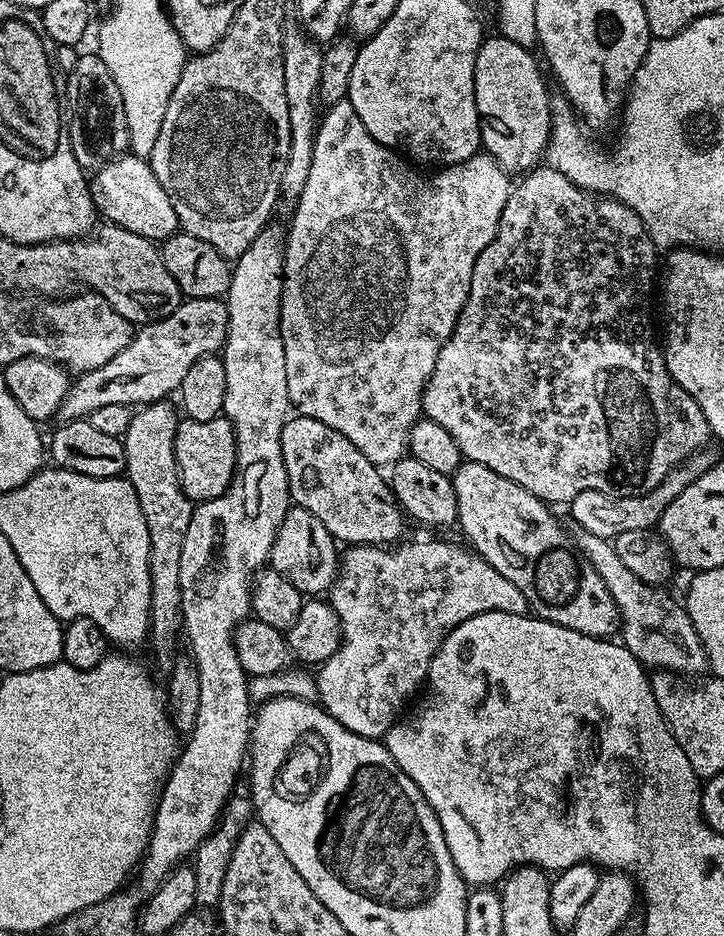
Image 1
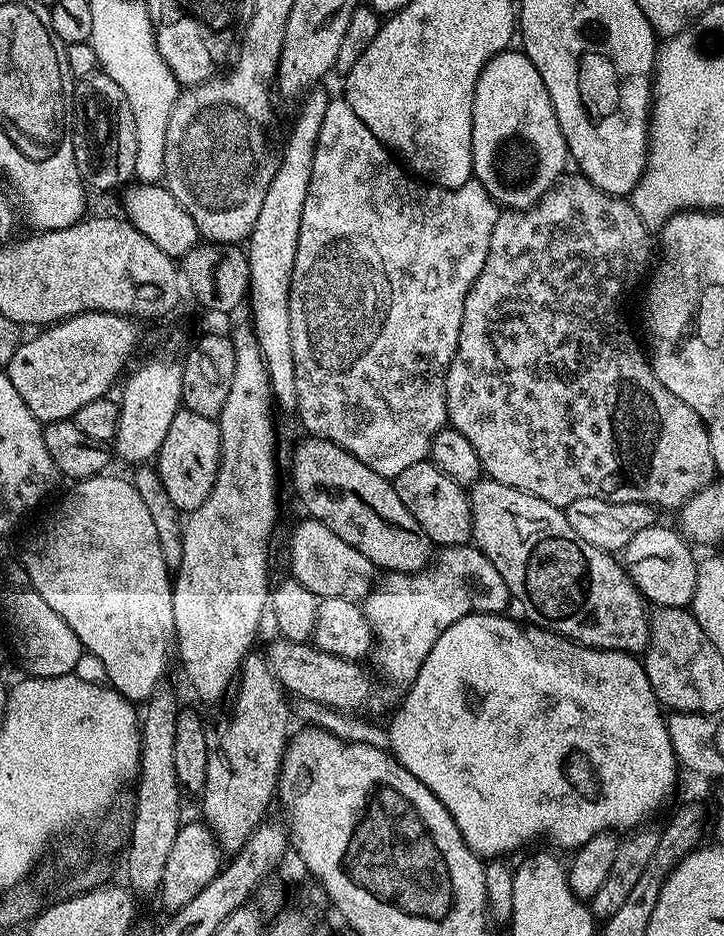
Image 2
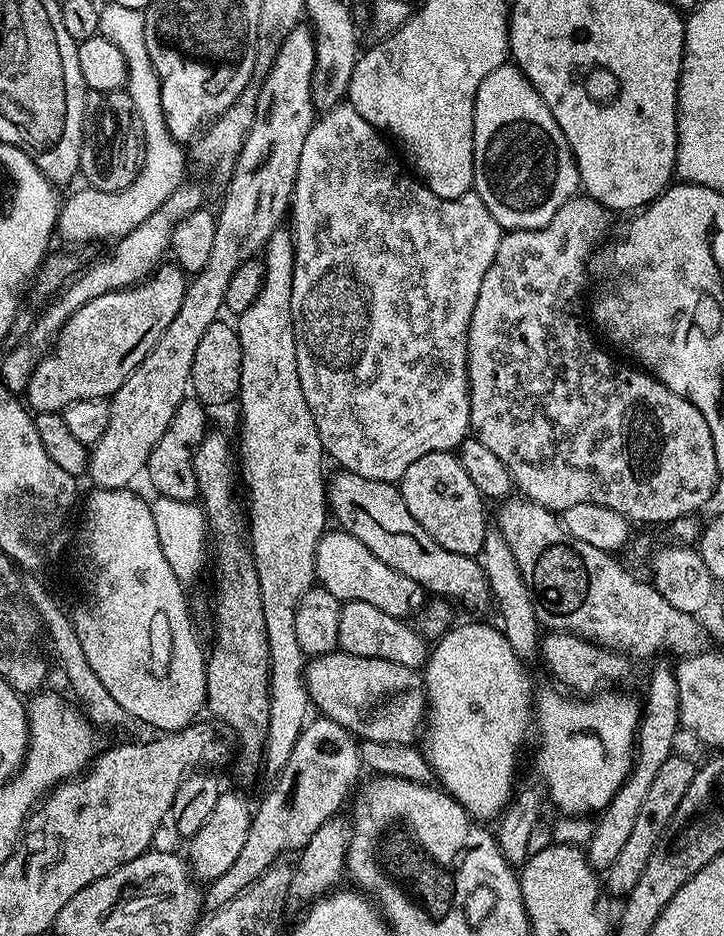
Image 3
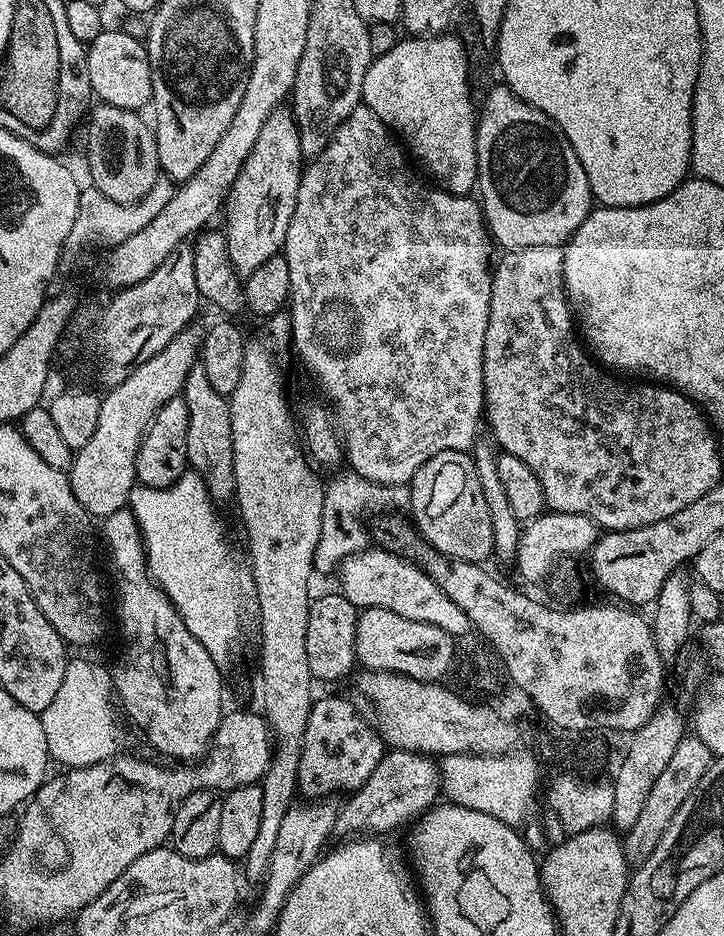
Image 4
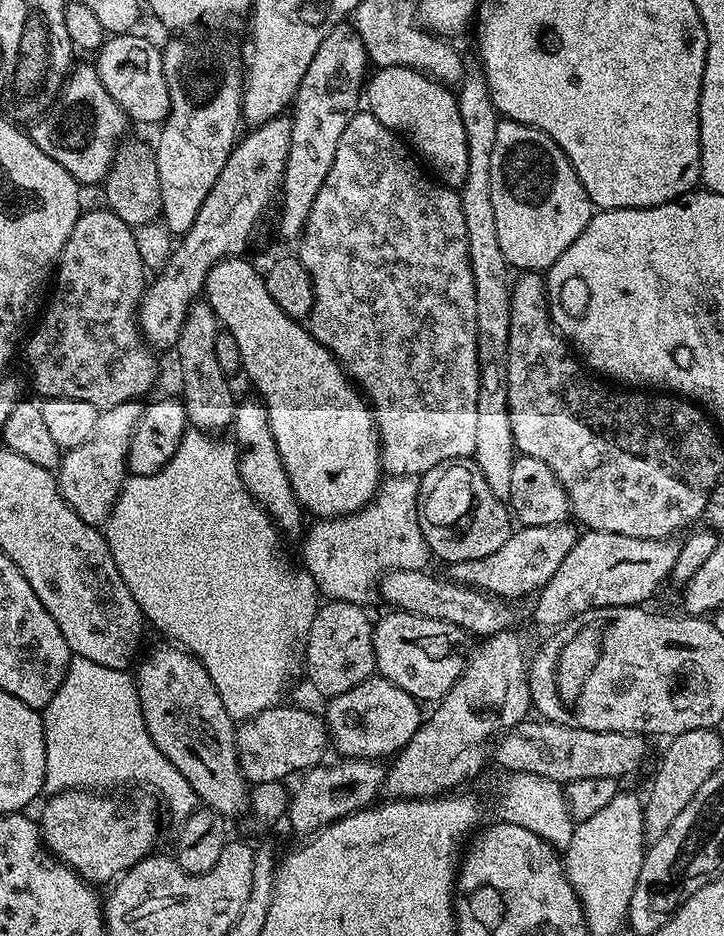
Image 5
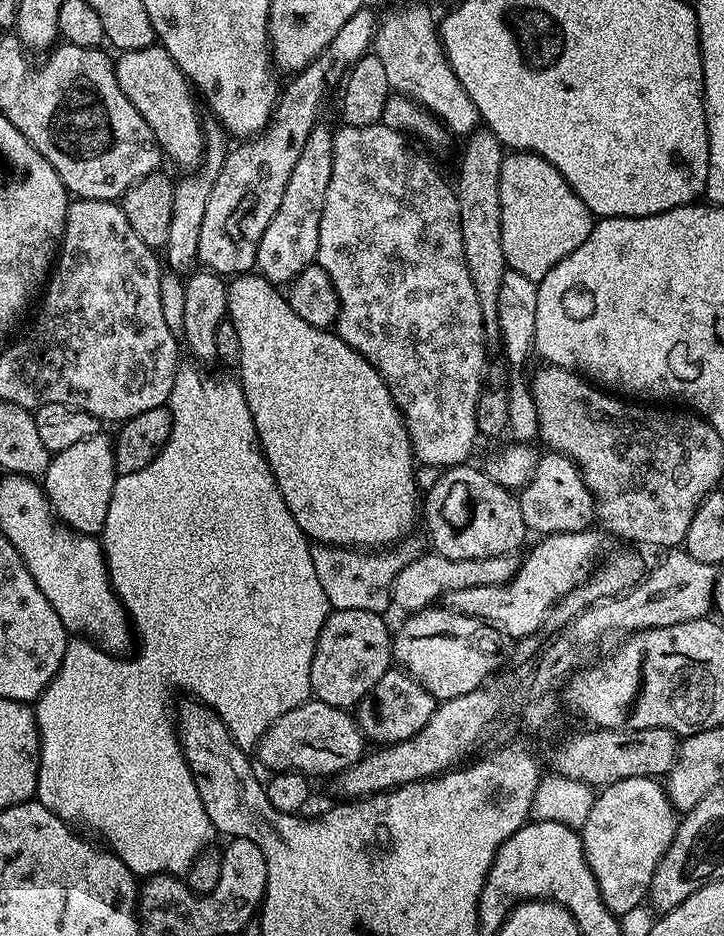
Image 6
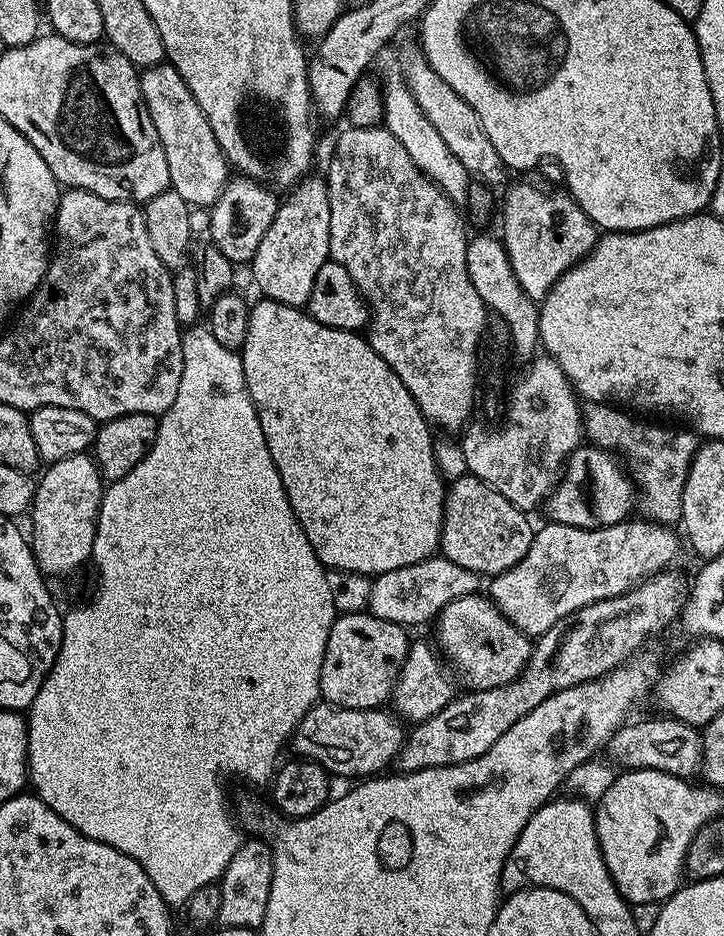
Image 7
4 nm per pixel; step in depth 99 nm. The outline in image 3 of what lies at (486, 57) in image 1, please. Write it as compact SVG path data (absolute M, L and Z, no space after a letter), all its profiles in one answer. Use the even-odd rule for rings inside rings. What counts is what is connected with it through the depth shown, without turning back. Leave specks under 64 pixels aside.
M512 62L490 70L472 101L472 165L473 189L504 230L546 226L582 188L580 171L562 128Z

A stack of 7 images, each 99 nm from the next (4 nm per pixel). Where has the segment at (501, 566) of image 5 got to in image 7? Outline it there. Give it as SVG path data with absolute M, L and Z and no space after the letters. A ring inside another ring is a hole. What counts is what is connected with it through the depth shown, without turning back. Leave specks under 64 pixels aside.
M437 554L414 566L402 566L402 570L390 570L371 581L367 611L386 622L401 626L424 624L435 621L443 608L458 598L477 595L482 588L482 577L479 572L466 570L450 562L442 554Z

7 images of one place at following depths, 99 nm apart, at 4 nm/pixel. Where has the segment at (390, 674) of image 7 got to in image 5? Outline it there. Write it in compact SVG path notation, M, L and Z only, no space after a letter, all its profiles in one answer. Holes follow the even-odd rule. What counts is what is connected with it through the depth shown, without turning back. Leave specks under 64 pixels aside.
M328 600L316 609L316 617L310 626L306 643L302 648L302 660L308 663L308 680L324 695L331 698L346 694L358 682L367 680L376 672L376 659L372 649L373 621L368 621L365 609L359 604Z

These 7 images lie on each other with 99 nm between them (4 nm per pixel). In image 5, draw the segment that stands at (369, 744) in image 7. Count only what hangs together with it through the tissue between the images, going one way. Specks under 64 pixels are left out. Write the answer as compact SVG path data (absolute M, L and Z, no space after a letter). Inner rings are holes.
M277 706L262 710L262 714L251 716L249 720L243 721L236 729L236 746L240 753L240 771L244 773L244 779L249 785L255 786L274 782L275 780L287 781L287 776L295 777L303 774L310 768L325 759L324 751L329 751L330 741L328 739L328 725L324 723L319 715L307 712L304 708L284 708Z

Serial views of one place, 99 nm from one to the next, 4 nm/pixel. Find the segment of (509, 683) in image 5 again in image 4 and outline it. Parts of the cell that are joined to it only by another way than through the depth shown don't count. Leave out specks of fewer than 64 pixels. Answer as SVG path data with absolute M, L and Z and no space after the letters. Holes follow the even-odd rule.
M385 751L378 766L374 766L370 778L366 778L363 786L347 797L349 800L344 808L342 806L337 811L335 831L344 835L344 838L352 838L357 834L388 834L384 832L399 824L407 825L422 816L437 803L441 792L440 770L431 755L423 752Z

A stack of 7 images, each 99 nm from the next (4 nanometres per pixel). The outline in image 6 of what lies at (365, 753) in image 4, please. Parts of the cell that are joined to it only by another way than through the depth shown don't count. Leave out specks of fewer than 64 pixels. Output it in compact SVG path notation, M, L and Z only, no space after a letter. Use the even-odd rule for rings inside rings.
M393 666L386 674L382 674L382 678L378 678L371 694L360 701L355 709L354 719L365 737L371 743L373 740L373 745L387 746L397 744L400 740L408 741L414 734L418 734L422 726L430 722L437 703L409 672L399 666Z

